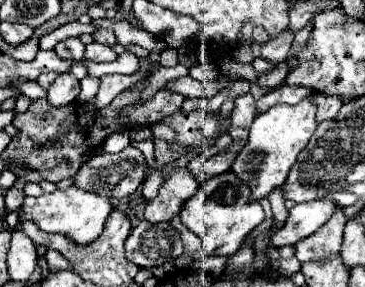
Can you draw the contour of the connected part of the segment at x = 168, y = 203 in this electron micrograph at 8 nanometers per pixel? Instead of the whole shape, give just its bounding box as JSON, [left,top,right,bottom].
[145,163,199,225]

